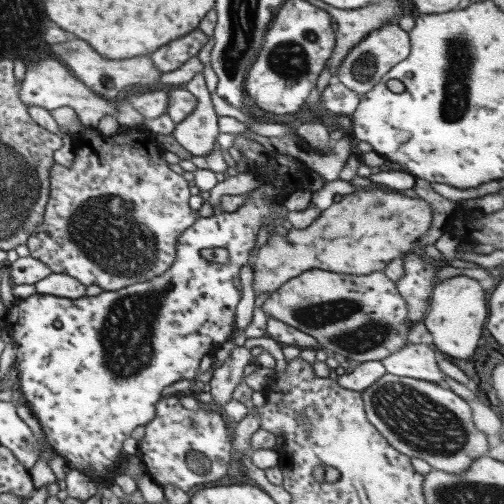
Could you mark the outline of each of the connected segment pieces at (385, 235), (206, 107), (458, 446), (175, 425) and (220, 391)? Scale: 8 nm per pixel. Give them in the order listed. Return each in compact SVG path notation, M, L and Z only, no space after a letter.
M380 189L370 191L355 191L342 195L338 202L332 202L325 210L319 213L309 226L297 230L287 230L284 236L268 235L267 243L257 248L252 255L250 266L252 276L249 279L249 288L253 290L254 298L259 294L271 294L282 284L309 269L337 272L339 274L352 274L353 276L366 275L376 270L383 270L393 258L399 258L412 252L414 245L431 226L431 207L418 198L410 198L402 192L384 192Z
M197 73L187 85L183 86L197 99L196 107L174 125L171 134L183 149L191 156L207 156L217 140L217 115L213 111L209 92L206 90L203 75Z
M389 373L380 376L371 386L361 392L364 413L377 432L395 449L409 458L421 458L431 469L460 473L473 459L485 456L488 444L484 432L475 428L469 402L453 391L426 380L395 376Z
M171 394L160 397L154 406L154 415L144 424L144 436L136 444L137 456L145 467L145 473L155 484L163 488L166 484L181 489L181 492L193 492L199 484L207 484L219 480L226 475L230 462L230 436L227 433L224 420L214 411L199 408L198 411L181 407L179 399Z
M235 347L221 366L213 369L209 383L209 394L217 406L224 406L232 398L233 389L242 382L243 368L250 364L249 349Z

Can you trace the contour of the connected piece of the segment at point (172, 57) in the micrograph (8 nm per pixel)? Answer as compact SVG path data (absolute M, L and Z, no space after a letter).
M196 28L193 32L157 48L148 58L159 70L159 74L172 72L172 70L185 64L187 60L196 57L205 44L207 44L207 36Z

